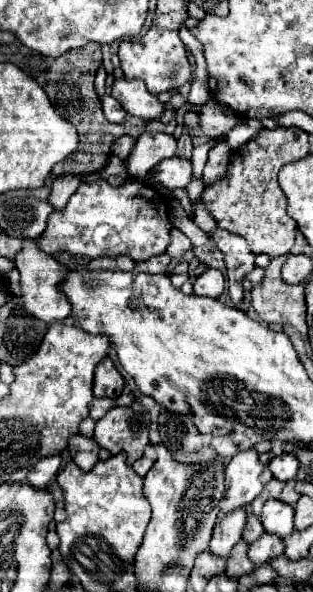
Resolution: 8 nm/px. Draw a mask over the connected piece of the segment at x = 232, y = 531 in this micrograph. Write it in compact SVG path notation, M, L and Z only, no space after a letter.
M239 508L231 514L227 514L227 518L219 518L217 524L215 524L215 530L213 530L213 538L211 538L211 544L209 544L209 550L221 558L229 558L233 546L241 540L241 532L243 532L243 526L247 522L247 514L245 514L245 508Z

